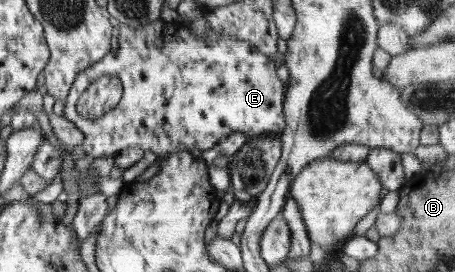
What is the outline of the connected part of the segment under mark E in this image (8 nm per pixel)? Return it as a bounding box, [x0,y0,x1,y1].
[63,18,286,158]

